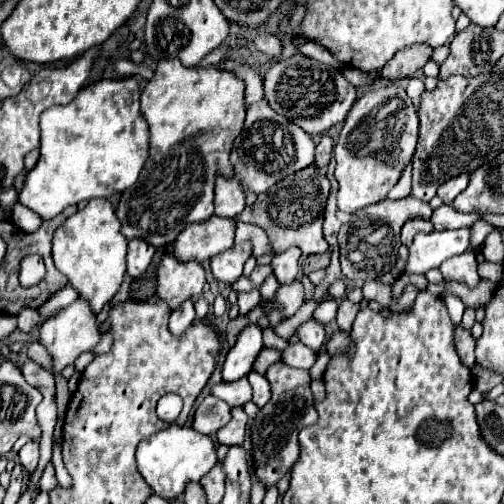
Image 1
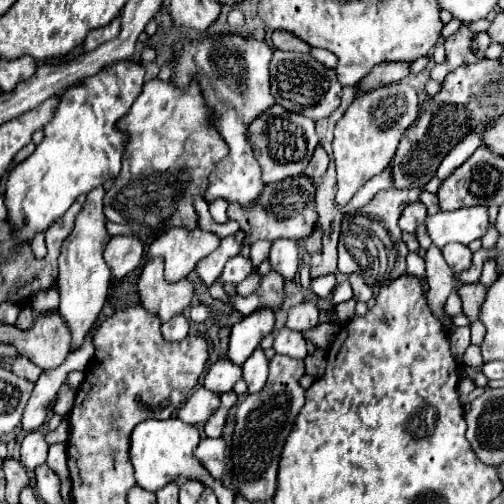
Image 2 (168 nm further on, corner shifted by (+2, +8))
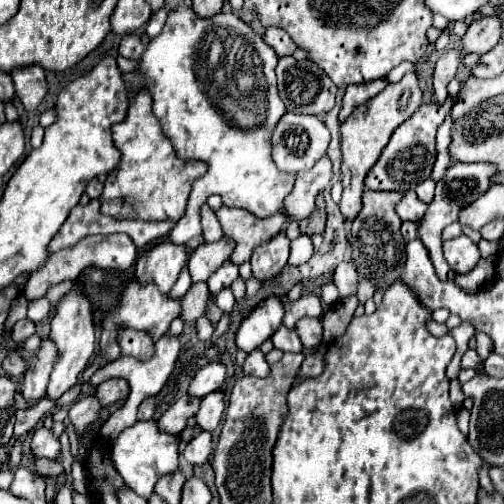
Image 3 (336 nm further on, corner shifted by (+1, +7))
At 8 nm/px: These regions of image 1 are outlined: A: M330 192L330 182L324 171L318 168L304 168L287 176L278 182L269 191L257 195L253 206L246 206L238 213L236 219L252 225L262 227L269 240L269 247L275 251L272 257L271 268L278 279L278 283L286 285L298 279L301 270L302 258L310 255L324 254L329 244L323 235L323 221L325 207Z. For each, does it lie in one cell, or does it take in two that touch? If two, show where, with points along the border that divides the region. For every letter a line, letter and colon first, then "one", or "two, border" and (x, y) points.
A: two, border (275, 253), (294, 246), (304, 256)

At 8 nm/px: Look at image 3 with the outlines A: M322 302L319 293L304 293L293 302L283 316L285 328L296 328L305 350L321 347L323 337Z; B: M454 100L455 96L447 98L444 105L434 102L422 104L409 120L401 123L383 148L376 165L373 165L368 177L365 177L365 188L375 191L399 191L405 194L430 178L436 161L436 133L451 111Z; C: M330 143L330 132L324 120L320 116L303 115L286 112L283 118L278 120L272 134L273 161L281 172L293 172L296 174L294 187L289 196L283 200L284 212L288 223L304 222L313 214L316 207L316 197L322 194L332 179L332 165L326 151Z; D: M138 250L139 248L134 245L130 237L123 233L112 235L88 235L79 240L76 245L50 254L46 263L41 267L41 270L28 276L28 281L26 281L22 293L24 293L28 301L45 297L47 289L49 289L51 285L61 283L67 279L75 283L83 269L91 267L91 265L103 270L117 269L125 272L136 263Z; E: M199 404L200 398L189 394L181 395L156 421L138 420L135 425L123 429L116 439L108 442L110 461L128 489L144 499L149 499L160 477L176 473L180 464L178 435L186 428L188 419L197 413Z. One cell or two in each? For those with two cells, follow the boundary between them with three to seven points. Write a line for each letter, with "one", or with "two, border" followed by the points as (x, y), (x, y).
A: two, border (321, 318), (306, 315), (295, 325), (296, 327)
B: one
C: two, border (325, 156), (321, 156), (306, 170), (296, 174)
D: one
E: two, border (156, 421), (156, 426), (161, 431), (177, 435)

